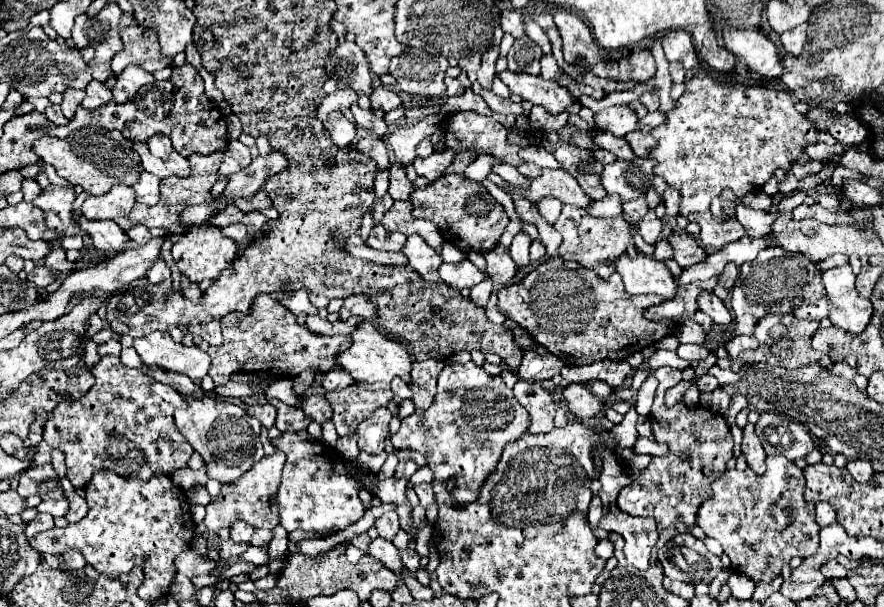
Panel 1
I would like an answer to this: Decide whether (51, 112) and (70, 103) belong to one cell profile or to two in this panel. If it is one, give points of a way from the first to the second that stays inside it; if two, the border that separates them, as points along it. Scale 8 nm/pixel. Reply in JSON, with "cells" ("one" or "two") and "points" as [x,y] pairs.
{"cells":"two","points":[[61,105],[61,110],[64,114],[64,117],[66,117],[66,119],[69,120]]}

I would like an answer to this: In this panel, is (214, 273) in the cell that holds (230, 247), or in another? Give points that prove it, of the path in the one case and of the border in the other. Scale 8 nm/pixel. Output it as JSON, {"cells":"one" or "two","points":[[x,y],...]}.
{"cells":"one","points":[[220,259]]}

